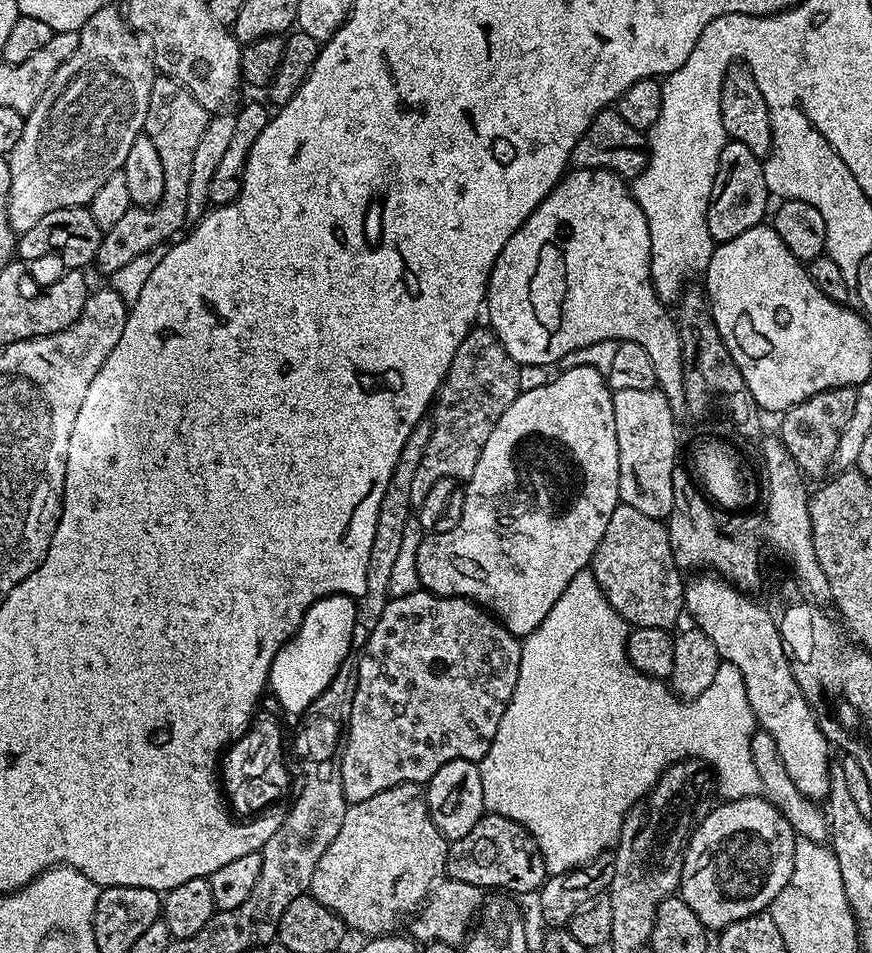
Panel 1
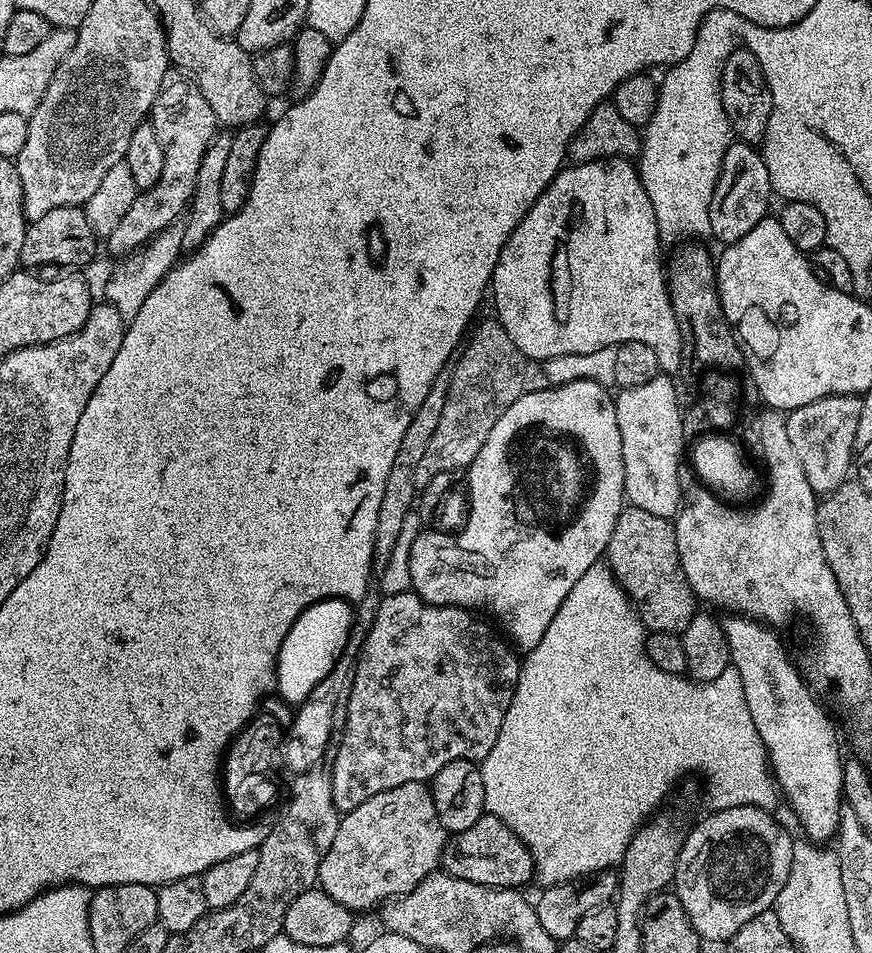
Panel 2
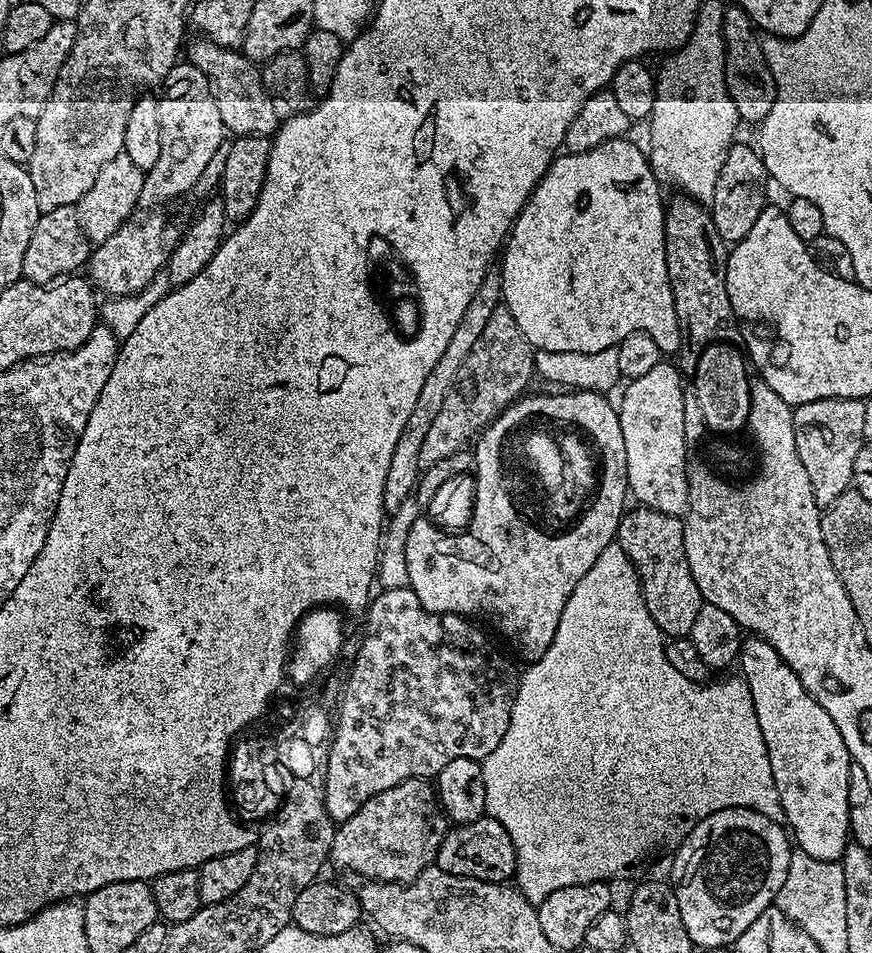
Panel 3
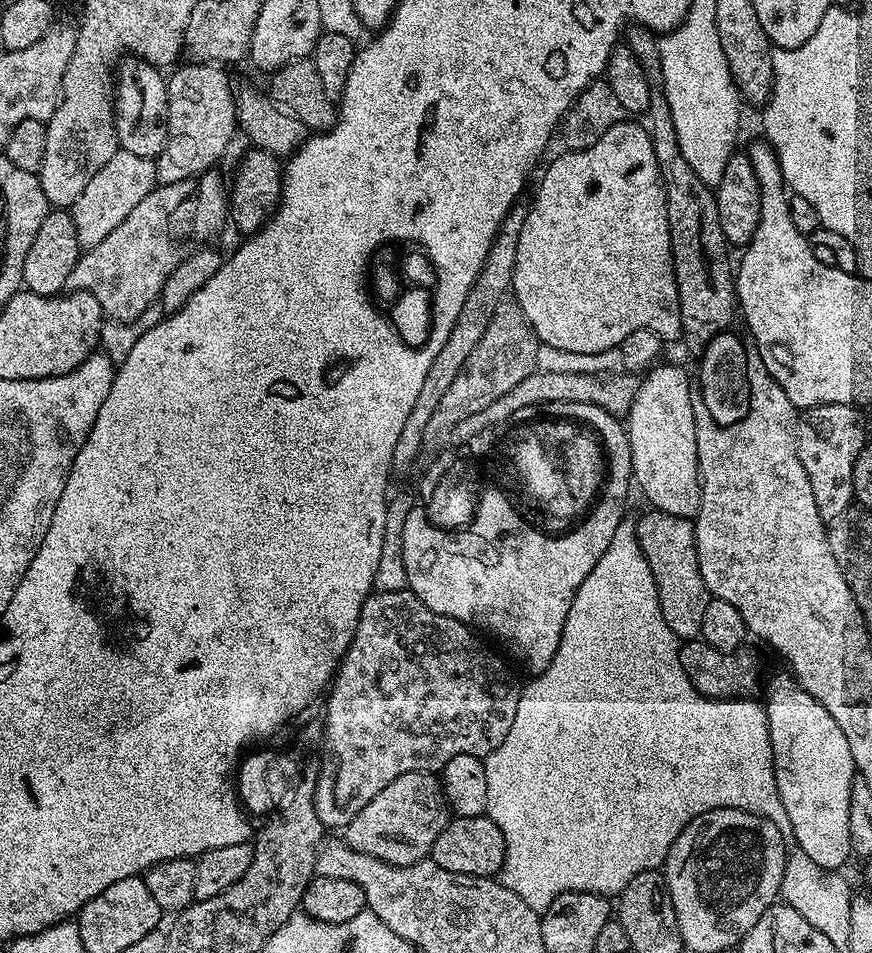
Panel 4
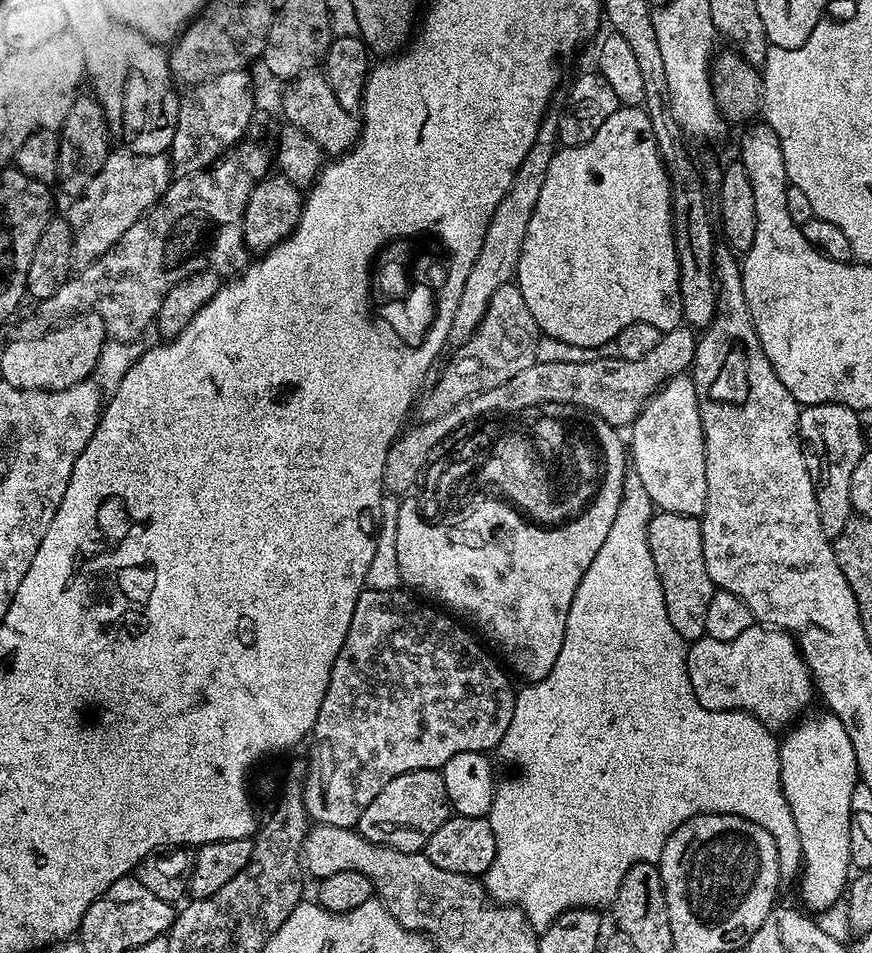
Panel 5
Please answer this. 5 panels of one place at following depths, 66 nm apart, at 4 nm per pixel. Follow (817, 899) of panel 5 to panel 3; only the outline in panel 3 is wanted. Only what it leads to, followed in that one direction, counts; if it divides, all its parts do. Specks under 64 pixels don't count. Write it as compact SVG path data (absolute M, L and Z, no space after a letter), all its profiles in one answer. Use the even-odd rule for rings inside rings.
M764 640L743 641L739 668L739 675L748 684L750 698L754 698L754 714L758 714L758 726L770 754L774 786L778 786L784 820L795 843L813 858L839 861L850 843L848 779L853 762L842 734L838 734L838 726L834 726L834 718L818 706L802 682L798 682L798 674Z

